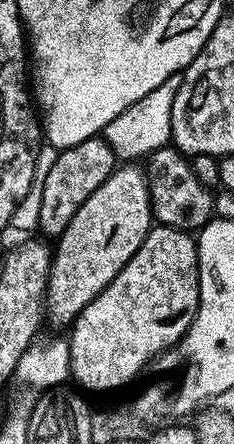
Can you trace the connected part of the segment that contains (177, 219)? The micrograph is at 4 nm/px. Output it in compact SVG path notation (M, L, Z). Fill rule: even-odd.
M166 146L152 152L145 164L147 189L151 195L151 215L164 228L198 230L213 216L213 192L206 188L191 168L191 160L178 148Z

